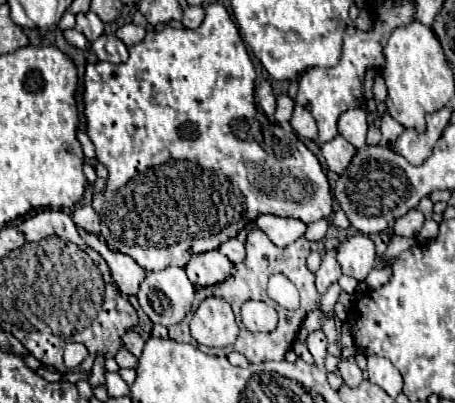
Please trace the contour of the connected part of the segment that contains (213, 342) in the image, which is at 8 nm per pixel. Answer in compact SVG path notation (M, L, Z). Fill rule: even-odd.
M207 297L193 317L189 324L190 332L199 344L223 348L235 342L239 326L230 305L222 298Z

